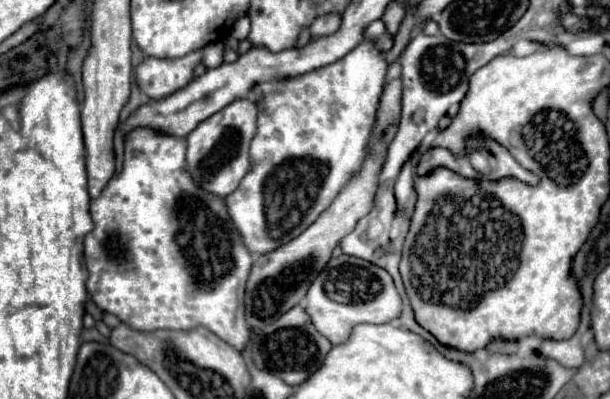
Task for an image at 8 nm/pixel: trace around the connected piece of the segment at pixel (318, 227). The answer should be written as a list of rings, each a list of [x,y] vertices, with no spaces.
[[[395,79],[383,89],[383,97],[377,109],[377,123],[371,135],[371,149],[369,149],[367,161],[363,163],[363,169],[347,183],[347,187],[343,189],[343,193],[339,193],[339,197],[331,203],[331,207],[325,209],[317,217],[317,221],[311,223],[299,237],[255,259],[251,267],[251,275],[247,279],[247,291],[245,291],[245,321],[251,329],[263,329],[265,325],[271,325],[271,321],[277,321],[277,315],[281,317],[293,305],[301,303],[311,281],[321,273],[323,265],[327,265],[341,237],[351,233],[357,221],[369,213],[369,209],[373,207],[373,195],[377,189],[377,175],[385,159],[385,149],[389,141],[395,137],[399,115],[401,115],[401,81]]]

